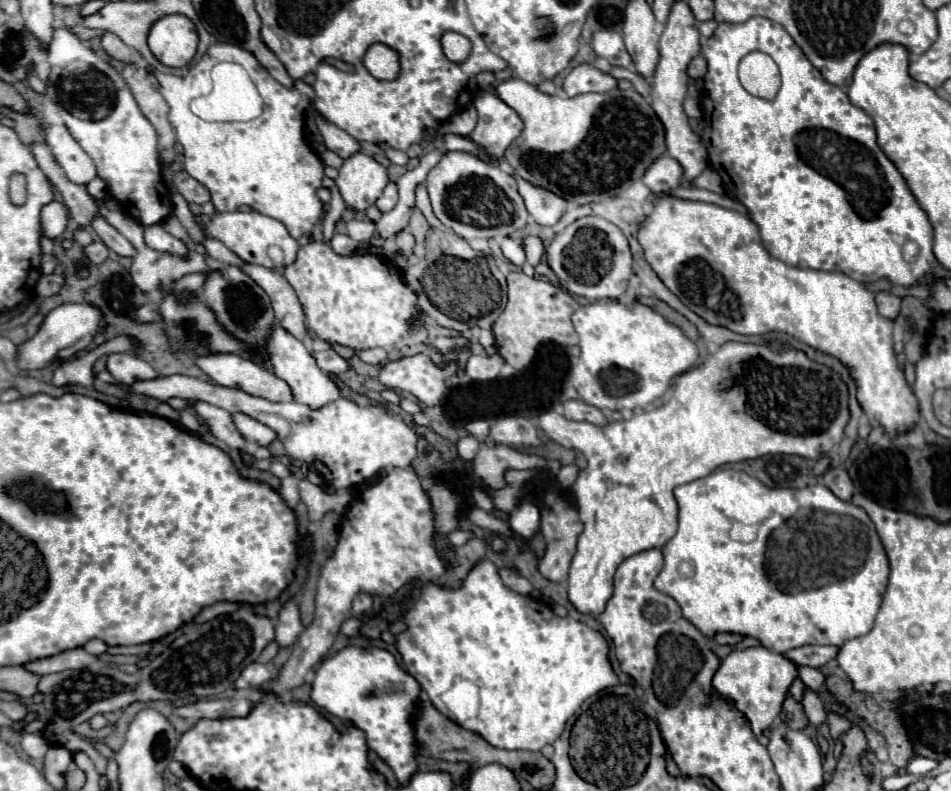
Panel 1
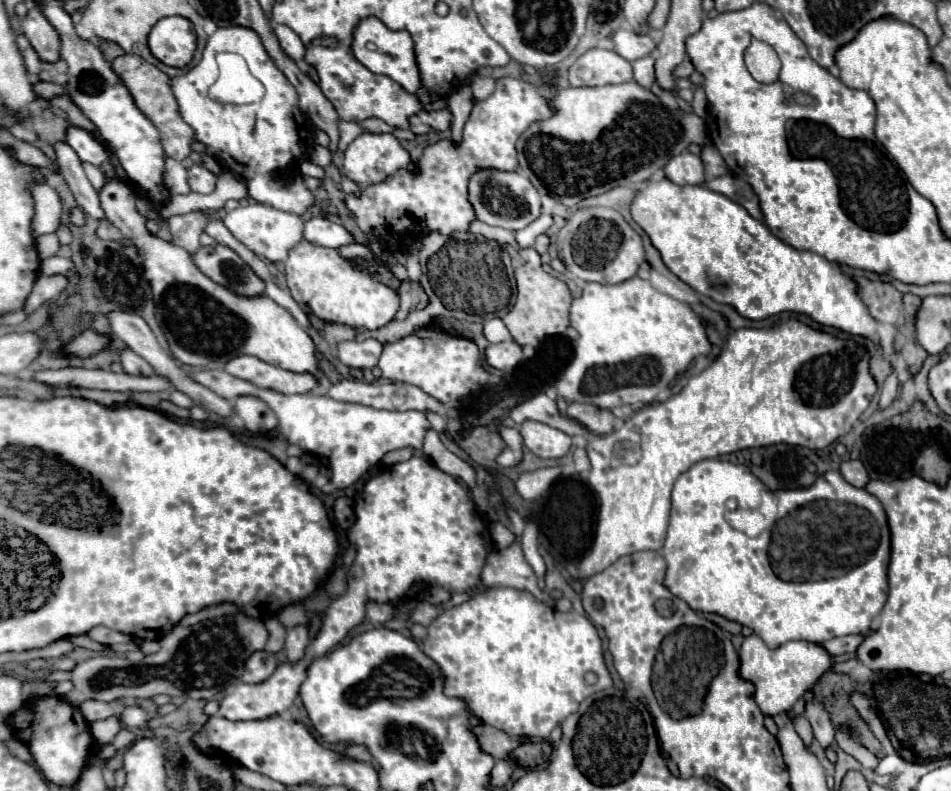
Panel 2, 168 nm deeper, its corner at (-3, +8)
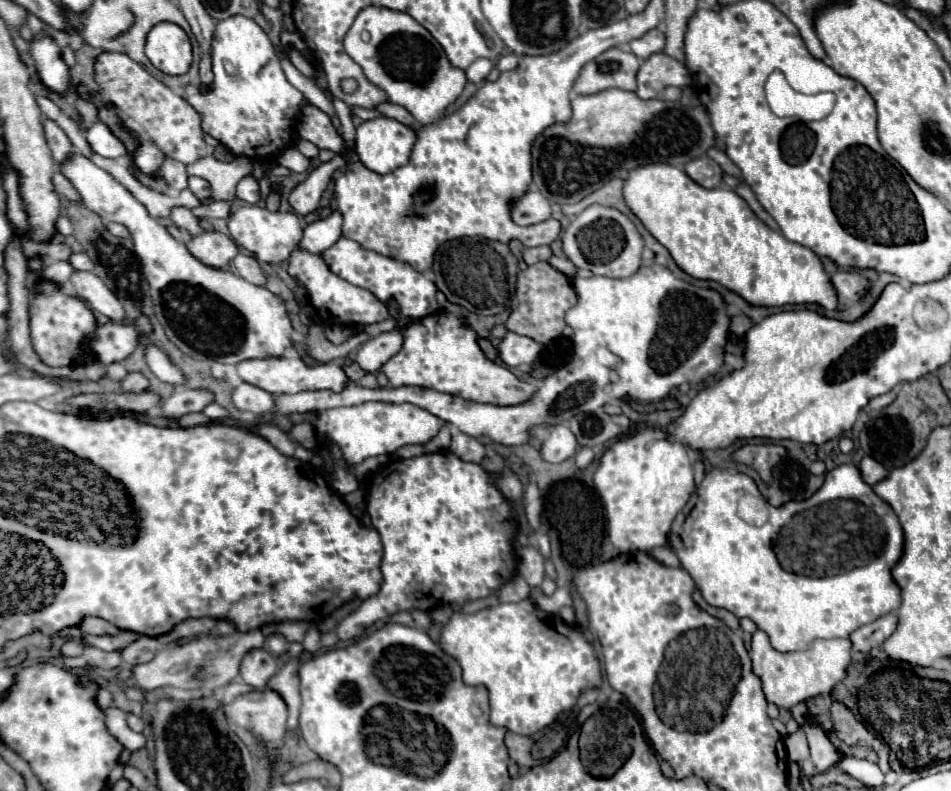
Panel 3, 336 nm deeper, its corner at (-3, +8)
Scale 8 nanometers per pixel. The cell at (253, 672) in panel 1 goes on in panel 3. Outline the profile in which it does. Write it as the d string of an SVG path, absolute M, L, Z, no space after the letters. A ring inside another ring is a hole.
M262 648L248 652L240 664L240 676L252 688L264 688L276 670L278 670L276 658Z

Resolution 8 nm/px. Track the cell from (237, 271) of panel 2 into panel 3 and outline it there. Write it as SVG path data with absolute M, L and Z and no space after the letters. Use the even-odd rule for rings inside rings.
M204 232L196 238L192 238L188 242L188 250L202 264L216 268L216 270L228 270L230 262L238 254L238 246L220 232Z

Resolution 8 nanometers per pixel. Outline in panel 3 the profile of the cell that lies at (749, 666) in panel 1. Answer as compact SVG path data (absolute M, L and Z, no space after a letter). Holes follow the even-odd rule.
M754 632L750 644L752 670L762 680L762 690L766 702L776 704L778 708L792 708L798 702L804 702L812 696L826 694L832 690L836 682L846 676L846 666L850 664L850 640L834 638L834 640L814 640L810 648L800 652L776 652L770 646L770 640L764 632Z

